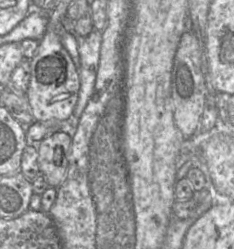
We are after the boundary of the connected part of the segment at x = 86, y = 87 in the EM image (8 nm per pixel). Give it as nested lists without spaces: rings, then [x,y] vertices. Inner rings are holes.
[[[63,29],[61,43],[71,56],[80,77],[79,97],[74,113],[69,119],[58,123],[62,126],[61,131],[67,132],[73,138],[79,119],[94,91],[100,60],[102,32],[94,29],[87,37],[76,38]]]

